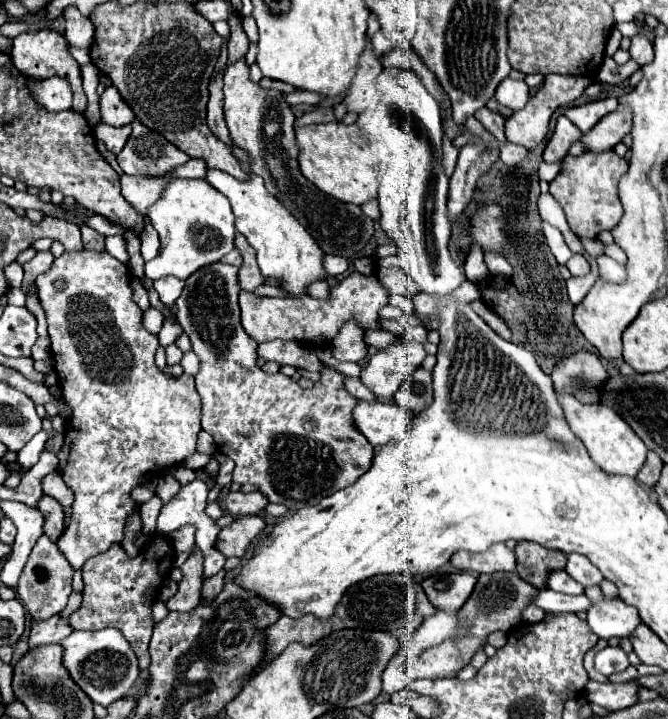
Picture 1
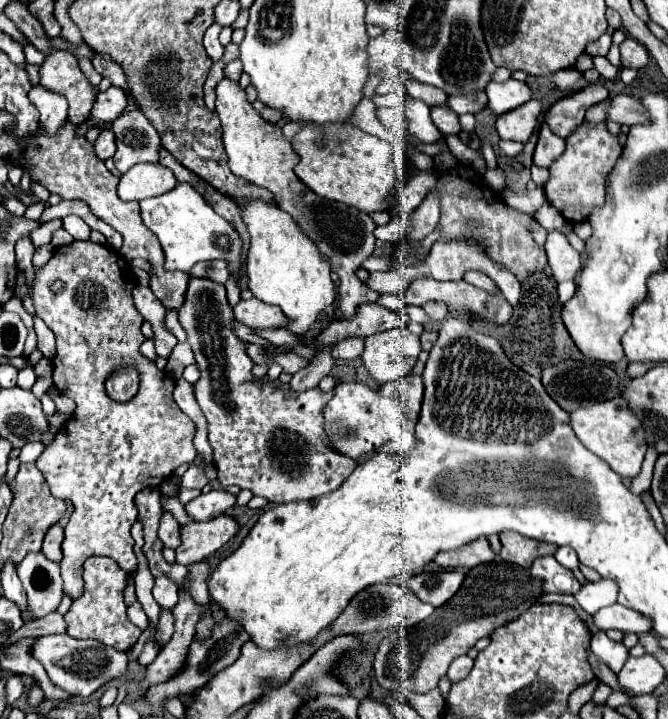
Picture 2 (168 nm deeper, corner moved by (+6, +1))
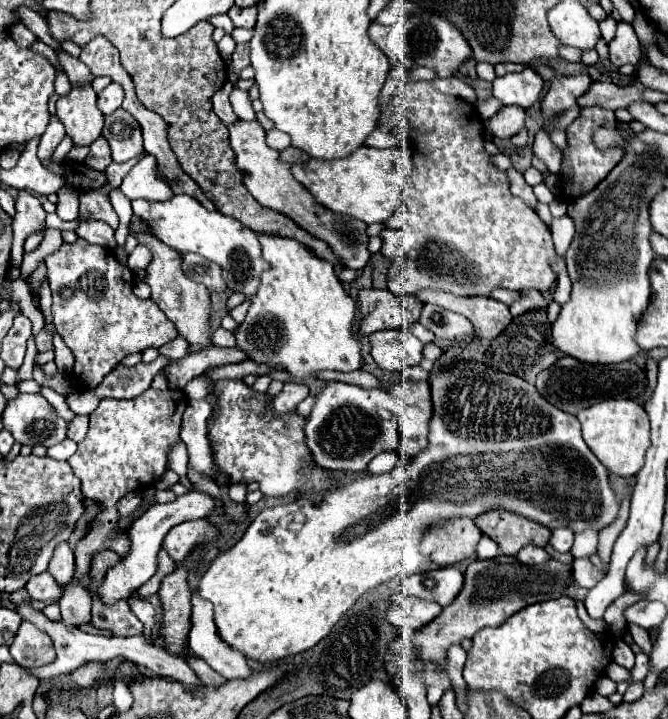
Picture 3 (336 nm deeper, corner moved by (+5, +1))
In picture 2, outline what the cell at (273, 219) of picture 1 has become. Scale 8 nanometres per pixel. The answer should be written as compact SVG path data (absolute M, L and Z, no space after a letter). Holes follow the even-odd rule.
M252 201L248 205L240 205L240 209L250 231L246 277L248 289L254 297L280 307L288 319L286 329L296 337L304 337L316 325L320 315L326 315L326 319L332 321L336 309L336 289L330 279L328 261L320 255L316 245L304 237L296 221L292 221L292 217L276 205L268 207L266 201Z

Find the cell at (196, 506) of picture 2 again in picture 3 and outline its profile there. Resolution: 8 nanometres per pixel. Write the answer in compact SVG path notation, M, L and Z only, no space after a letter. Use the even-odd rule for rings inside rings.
M189 491L183 497L177 497L173 503L165 503L165 505L153 505L151 509L147 509L127 531L129 539L131 539L131 551L127 557L121 559L121 563L117 563L115 567L111 567L105 575L103 585L99 587L99 595L103 601L113 603L117 599L127 599L135 589L139 589L145 581L149 581L155 575L157 569L157 551L165 539L165 533L169 533L169 529L173 525L179 525L181 521L191 521L191 519L203 519L215 513L215 499L209 493L203 491Z

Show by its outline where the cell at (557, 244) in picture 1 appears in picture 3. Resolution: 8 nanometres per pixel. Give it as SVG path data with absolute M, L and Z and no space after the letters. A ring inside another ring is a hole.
M539 183L539 185L535 185L535 187L533 187L533 191L535 191L537 199L539 199L541 203L545 203L545 205L549 205L549 203L555 199L553 191L551 191L551 189L549 189L545 183Z

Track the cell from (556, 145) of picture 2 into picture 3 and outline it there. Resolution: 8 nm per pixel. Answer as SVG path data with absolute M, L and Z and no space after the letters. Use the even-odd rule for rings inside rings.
M543 129L535 135L533 155L535 155L537 159L541 159L541 161L547 165L547 169L549 169L551 173L559 173L563 153L561 153L561 149L557 149L557 147L551 143L549 135L547 135Z

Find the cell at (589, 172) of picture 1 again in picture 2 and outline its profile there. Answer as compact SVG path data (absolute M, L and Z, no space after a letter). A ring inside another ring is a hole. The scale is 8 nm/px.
M584 121L572 135L566 137L566 151L550 165L550 179L548 179L548 183L544 187L548 201L564 215L566 221L570 221L570 223L584 221L584 219L588 219L588 213L592 211L594 205L604 203L604 199L606 199L606 195L604 195L606 193L604 191L606 189L606 177L612 171L612 167L616 165L620 153L622 153L620 141L618 141L618 137L610 135L604 121L602 123L592 123L592 125L588 125L588 121Z

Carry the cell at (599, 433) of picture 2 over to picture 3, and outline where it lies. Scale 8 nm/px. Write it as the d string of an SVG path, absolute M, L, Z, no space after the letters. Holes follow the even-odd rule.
M609 399L583 409L577 419L581 421L585 443L611 473L631 477L641 469L649 447L649 417L643 405L633 399Z

